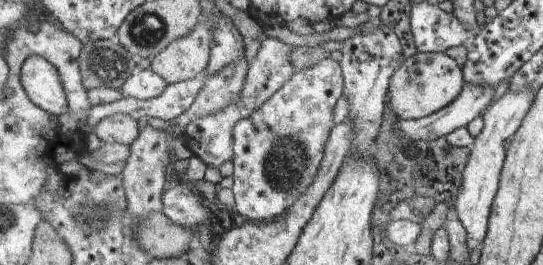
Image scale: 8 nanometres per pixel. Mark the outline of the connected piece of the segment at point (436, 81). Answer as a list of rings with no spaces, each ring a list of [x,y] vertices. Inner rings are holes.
[[[420,53],[404,60],[389,86],[389,106],[399,120],[421,119],[453,103],[465,86],[463,68],[445,53]]]

